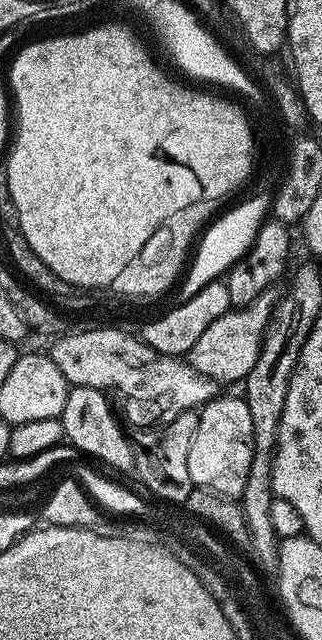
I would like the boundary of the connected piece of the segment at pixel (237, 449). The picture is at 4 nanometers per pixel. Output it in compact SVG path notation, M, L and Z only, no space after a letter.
M217 396L199 407L198 426L194 428L190 452L186 456L186 468L190 468L193 487L213 490L224 498L239 499L242 488L246 488L246 476L250 476L253 460L254 424L250 421L250 408L243 397Z

